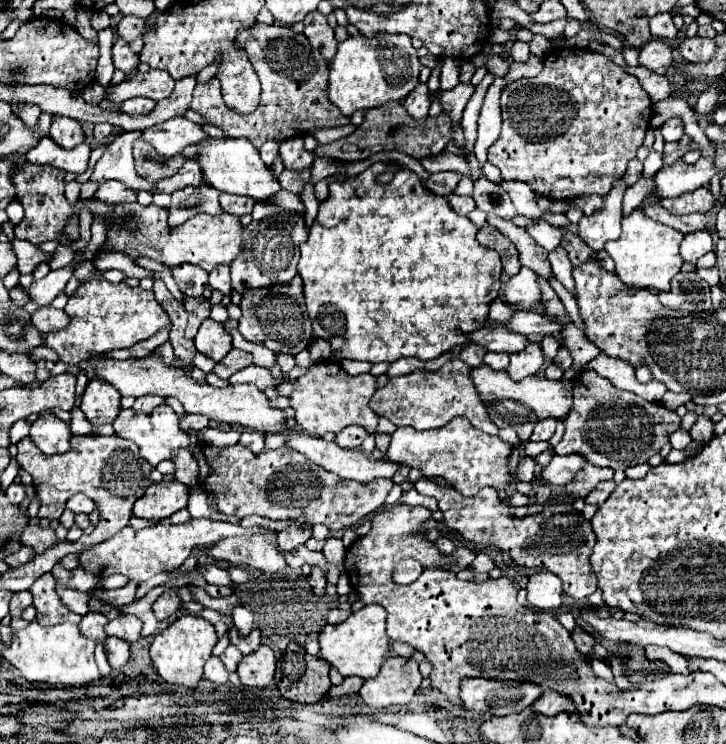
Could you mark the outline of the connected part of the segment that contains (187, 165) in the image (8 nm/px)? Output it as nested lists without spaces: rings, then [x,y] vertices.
[[[186,160],[178,174],[174,174],[174,176],[170,176],[166,180],[160,180],[156,186],[158,186],[158,192],[172,194],[172,192],[182,190],[186,186],[200,186],[200,184],[204,184],[200,164],[196,160]]]

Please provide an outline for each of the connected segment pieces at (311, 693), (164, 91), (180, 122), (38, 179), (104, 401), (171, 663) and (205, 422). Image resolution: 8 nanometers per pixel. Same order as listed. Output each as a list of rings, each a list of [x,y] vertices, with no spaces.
[[[304,654],[304,660],[306,660],[306,674],[302,676],[300,682],[292,684],[292,688],[284,694],[284,698],[288,698],[288,700],[302,698],[300,702],[316,704],[324,696],[328,696],[328,690],[332,686],[330,684],[330,678],[328,678],[330,664],[326,664],[318,656],[310,656],[310,654]]]
[[[148,70],[148,72],[136,72],[130,80],[124,80],[116,86],[110,86],[104,94],[106,100],[114,104],[122,104],[124,100],[130,98],[152,98],[152,100],[164,100],[172,94],[174,90],[174,80],[166,76],[166,72],[158,70]]]
[[[178,116],[174,120],[146,128],[142,132],[142,138],[150,142],[162,156],[170,158],[180,154],[186,146],[206,140],[208,134],[202,130],[200,124],[190,122],[186,116]]]
[[[20,162],[18,172],[14,174],[14,186],[18,188],[20,204],[24,206],[24,220],[14,228],[18,240],[28,240],[32,244],[42,244],[48,240],[60,240],[62,244],[70,244],[62,230],[70,216],[70,202],[64,196],[64,174],[54,166],[34,166],[30,162]]]
[[[92,380],[82,396],[80,410],[92,426],[112,424],[120,414],[120,392],[102,380]]]
[[[184,614],[154,638],[150,646],[150,658],[164,682],[194,688],[202,680],[202,668],[206,660],[212,656],[212,648],[216,646],[216,642],[216,630],[208,620],[194,614]]]
[[[186,414],[182,420],[180,420],[180,426],[184,432],[188,430],[204,430],[210,426],[210,420],[206,416],[198,416],[198,414]]]

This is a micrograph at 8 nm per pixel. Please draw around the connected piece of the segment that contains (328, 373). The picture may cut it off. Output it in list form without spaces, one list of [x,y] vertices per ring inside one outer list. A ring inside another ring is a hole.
[[[324,360],[314,364],[306,374],[294,380],[294,390],[288,396],[290,408],[294,408],[296,424],[308,434],[324,434],[324,432],[340,432],[350,424],[358,424],[366,428],[368,434],[374,434],[378,416],[370,412],[370,398],[376,392],[376,378],[370,374],[350,376],[344,368],[332,360]]]

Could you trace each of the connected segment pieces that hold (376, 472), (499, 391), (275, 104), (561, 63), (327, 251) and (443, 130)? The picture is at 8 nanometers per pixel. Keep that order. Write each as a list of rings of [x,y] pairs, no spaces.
[[[292,432],[292,440],[288,442],[288,446],[304,454],[308,460],[322,466],[324,470],[362,484],[376,478],[392,478],[400,468],[400,464],[392,460],[370,460],[360,450],[344,450],[338,448],[338,444],[334,442],[324,442],[304,432]]]
[[[486,366],[474,368],[472,380],[494,424],[498,428],[510,426],[518,434],[520,444],[530,440],[530,434],[536,422],[544,418],[564,418],[572,408],[572,394],[562,386],[560,380],[548,380],[544,376],[530,376],[530,378],[522,378],[520,382],[514,382],[510,380],[510,376],[506,376],[506,372],[494,372],[492,368],[486,368]]]
[[[254,24],[250,32],[242,32],[238,44],[244,46],[252,68],[260,78],[260,104],[250,114],[238,114],[224,104],[218,78],[212,78],[208,84],[196,84],[192,110],[206,116],[210,124],[222,128],[232,138],[246,138],[260,148],[266,140],[282,142],[286,138],[306,136],[314,128],[334,128],[350,122],[350,118],[342,116],[328,100],[328,62],[310,46],[304,34],[296,34],[292,28],[276,24]]]
[[[552,48],[546,56],[544,56],[544,70],[534,76],[534,78],[520,78],[516,82],[506,84],[506,88],[502,90],[502,132],[498,136],[498,140],[494,142],[494,146],[488,148],[488,160],[500,170],[504,180],[520,180],[526,182],[536,194],[546,196],[550,200],[570,200],[582,194],[598,194],[598,196],[606,196],[612,188],[612,182],[622,178],[626,172],[626,166],[632,158],[636,158],[636,150],[642,146],[644,134],[650,126],[650,118],[652,118],[652,102],[648,98],[648,94],[642,90],[642,86],[638,84],[638,80],[634,76],[630,76],[628,72],[624,72],[620,66],[616,66],[610,58],[606,58],[604,54],[592,52],[592,50],[580,50],[580,48]]]
[[[384,162],[372,164],[368,170],[364,170],[358,176],[352,176],[344,182],[334,182],[330,184],[330,196],[328,200],[320,202],[320,212],[310,228],[308,242],[302,244],[300,248],[300,262],[298,262],[298,272],[304,280],[304,298],[306,298],[306,308],[308,316],[312,320],[314,334],[322,340],[326,340],[332,348],[334,354],[342,360],[364,360],[370,364],[376,362],[396,362],[398,358],[418,358],[418,360],[434,360],[446,352],[452,352],[458,346],[470,344],[468,334],[482,328],[488,322],[488,306],[498,298],[500,292],[500,276],[502,276],[502,262],[498,252],[478,244],[476,232],[478,228],[464,216],[458,216],[456,212],[450,210],[450,204],[446,204],[446,198],[434,196],[432,192],[426,192],[422,180],[412,172],[412,170],[400,170],[396,172],[394,180],[390,184],[378,184],[378,176],[388,168]]]
[[[384,104],[382,108],[370,108],[370,112],[364,114],[364,122],[350,136],[334,140],[330,144],[320,144],[312,154],[356,162],[356,160],[370,158],[372,154],[382,150],[398,150],[420,160],[426,156],[440,154],[448,144],[450,130],[452,130],[452,124],[446,114],[440,114],[438,118],[428,116],[424,120],[414,120],[412,116],[408,116],[402,104]]]

